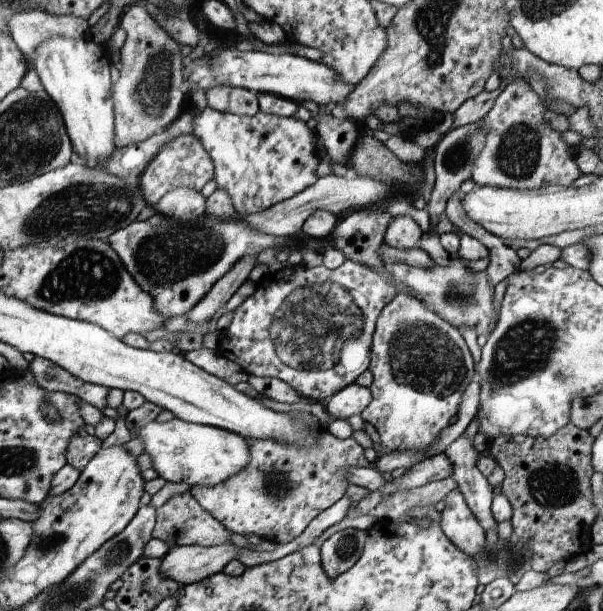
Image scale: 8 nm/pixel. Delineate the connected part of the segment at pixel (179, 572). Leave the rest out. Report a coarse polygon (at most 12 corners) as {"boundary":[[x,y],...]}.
{"boundary":[[233,543],[175,546],[161,573],[186,586],[223,572]]}

